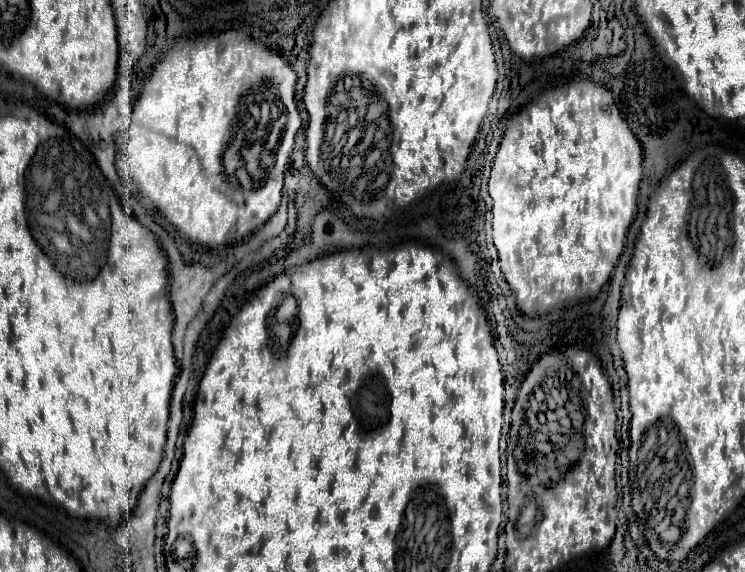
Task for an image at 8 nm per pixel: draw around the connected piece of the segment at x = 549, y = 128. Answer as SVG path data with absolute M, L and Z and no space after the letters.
M588 80L566 82L566 84L562 84L562 88L556 86L546 96L538 98L536 104L532 102L532 104L524 106L510 120L510 124L506 128L506 134L504 134L504 138L500 142L498 154L494 158L494 166L492 166L492 176L490 176L488 188L490 188L492 202L494 202L494 206L492 206L492 236L498 253L500 270L502 270L508 286L516 294L518 308L526 316L548 314L550 310L562 308L562 306L566 306L570 302L594 300L600 294L604 284L610 282L610 276L612 276L612 270L616 266L616 260L622 254L628 228L630 228L630 224L632 224L632 220L636 216L636 200L638 200L640 180L642 180L642 150L640 150L640 142L636 140L636 136L628 128L626 120L622 118L620 110L616 108L612 92L606 90L604 86L592 84Z

